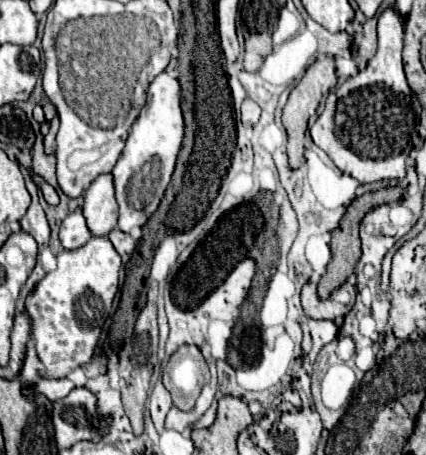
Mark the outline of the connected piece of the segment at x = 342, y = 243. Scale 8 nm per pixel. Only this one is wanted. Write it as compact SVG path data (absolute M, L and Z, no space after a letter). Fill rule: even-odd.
M381 189L381 191L365 193L365 195L357 197L357 199L349 205L349 209L347 209L347 213L343 215L339 227L333 231L333 239L331 239L331 253L333 253L333 257L331 257L331 263L327 265L327 271L325 271L325 275L321 277L319 287L317 287L321 299L327 299L327 295L329 295L331 291L335 291L335 287L339 287L339 285L353 273L353 269L355 269L355 265L357 265L357 261L359 261L359 257L361 257L361 247L359 247L359 221L361 221L363 215L365 215L367 211L371 211L373 207L377 207L377 205L381 205L381 203L387 203L387 201L389 201L389 193L391 193L391 189Z

